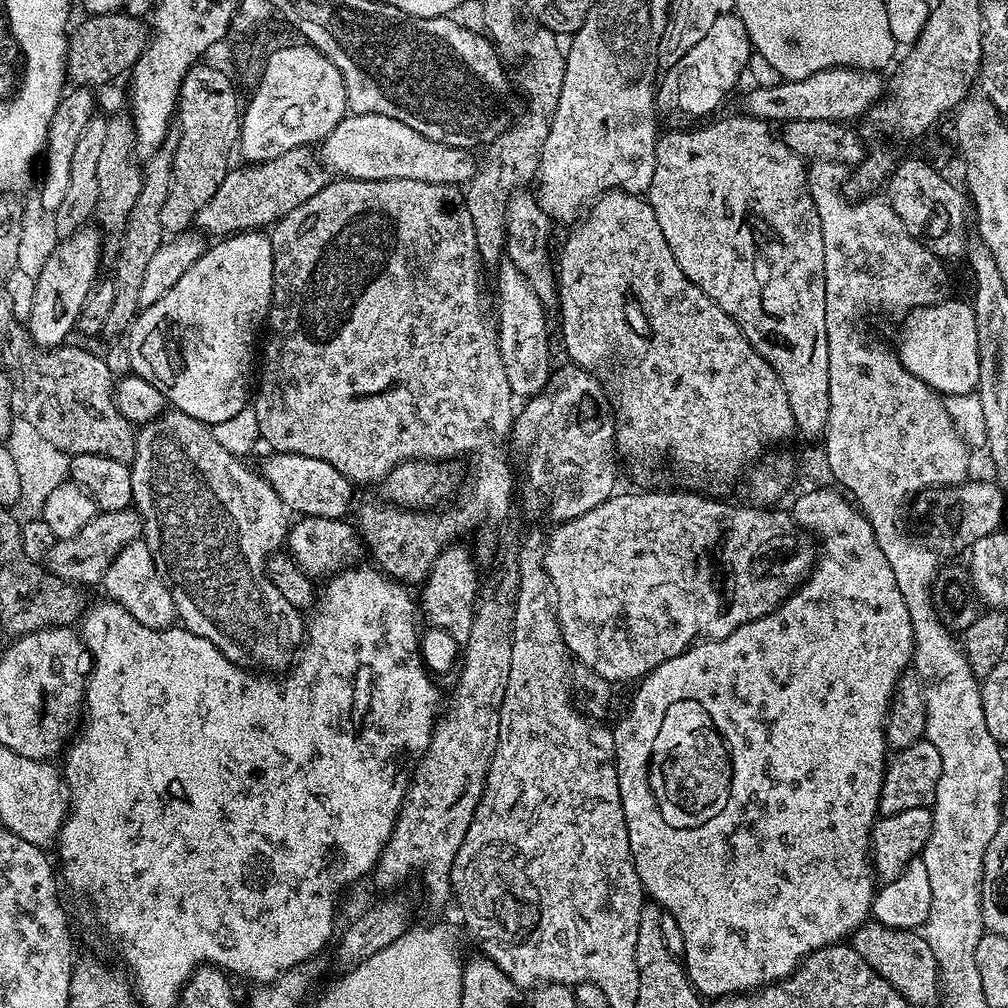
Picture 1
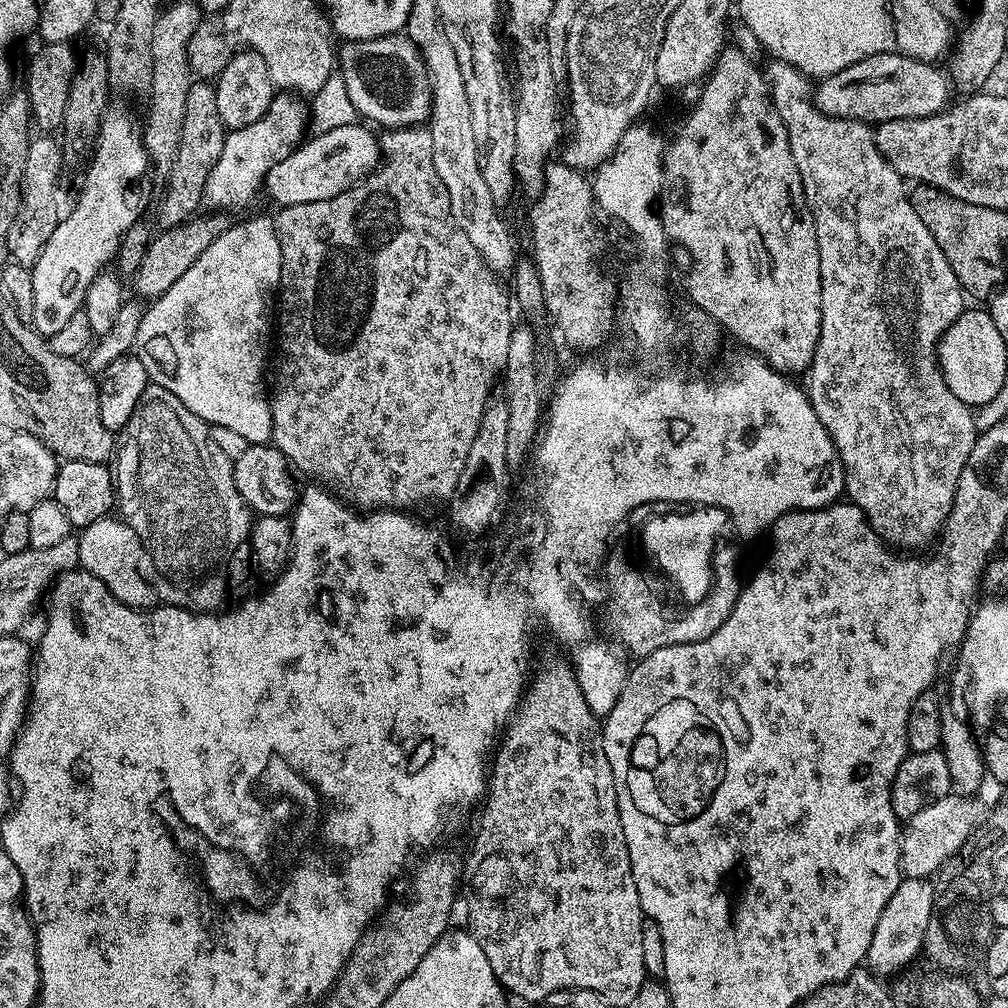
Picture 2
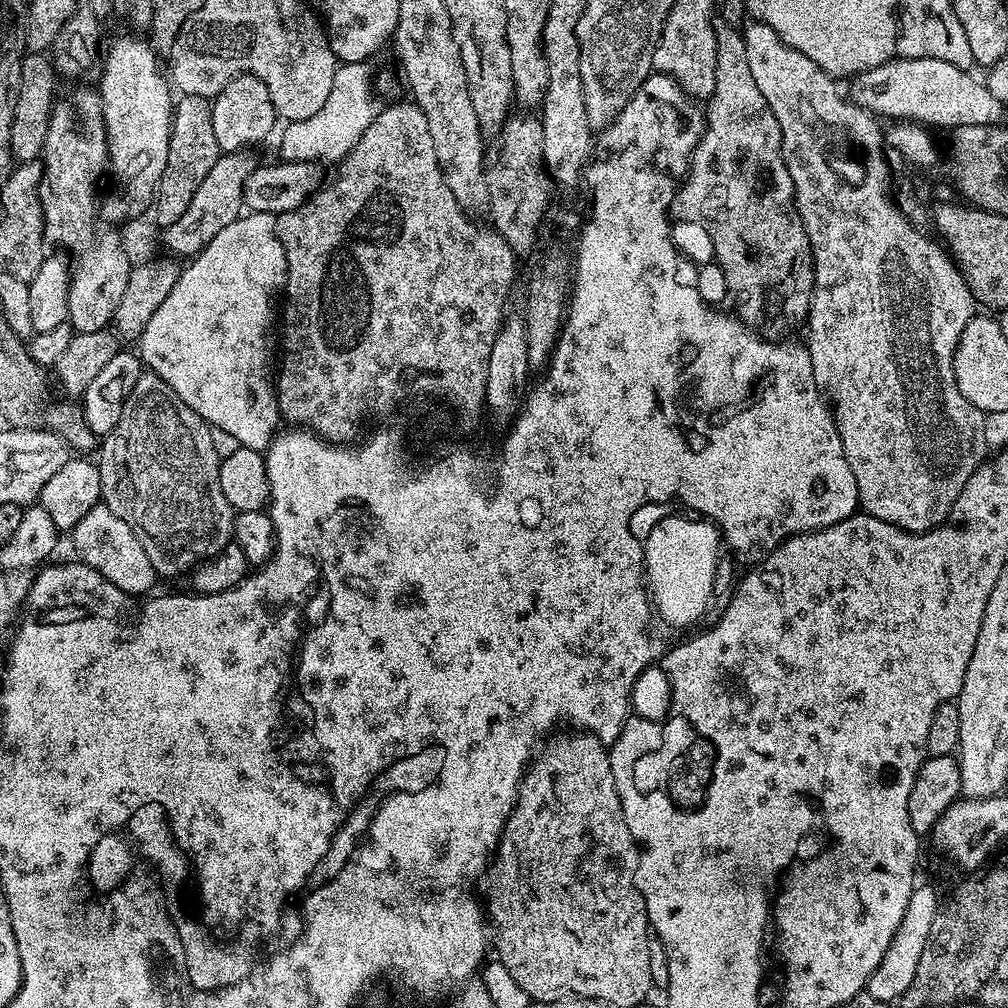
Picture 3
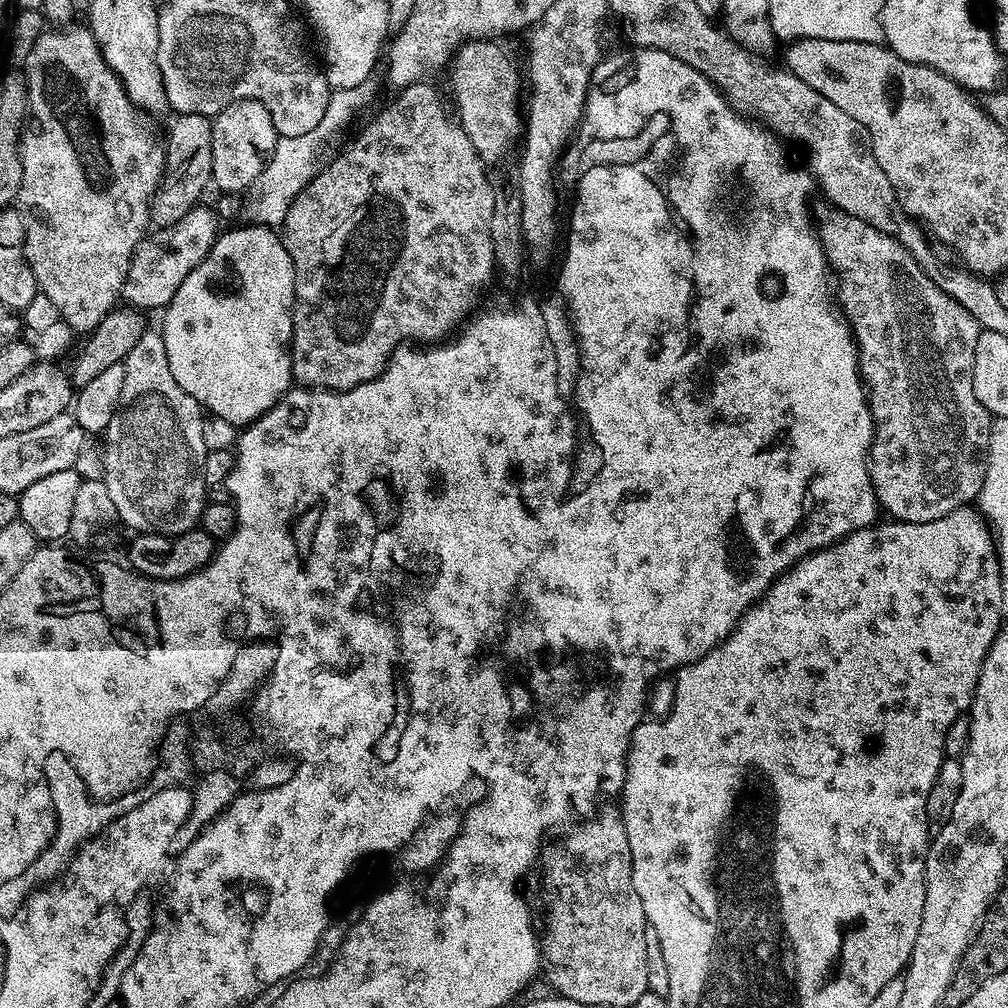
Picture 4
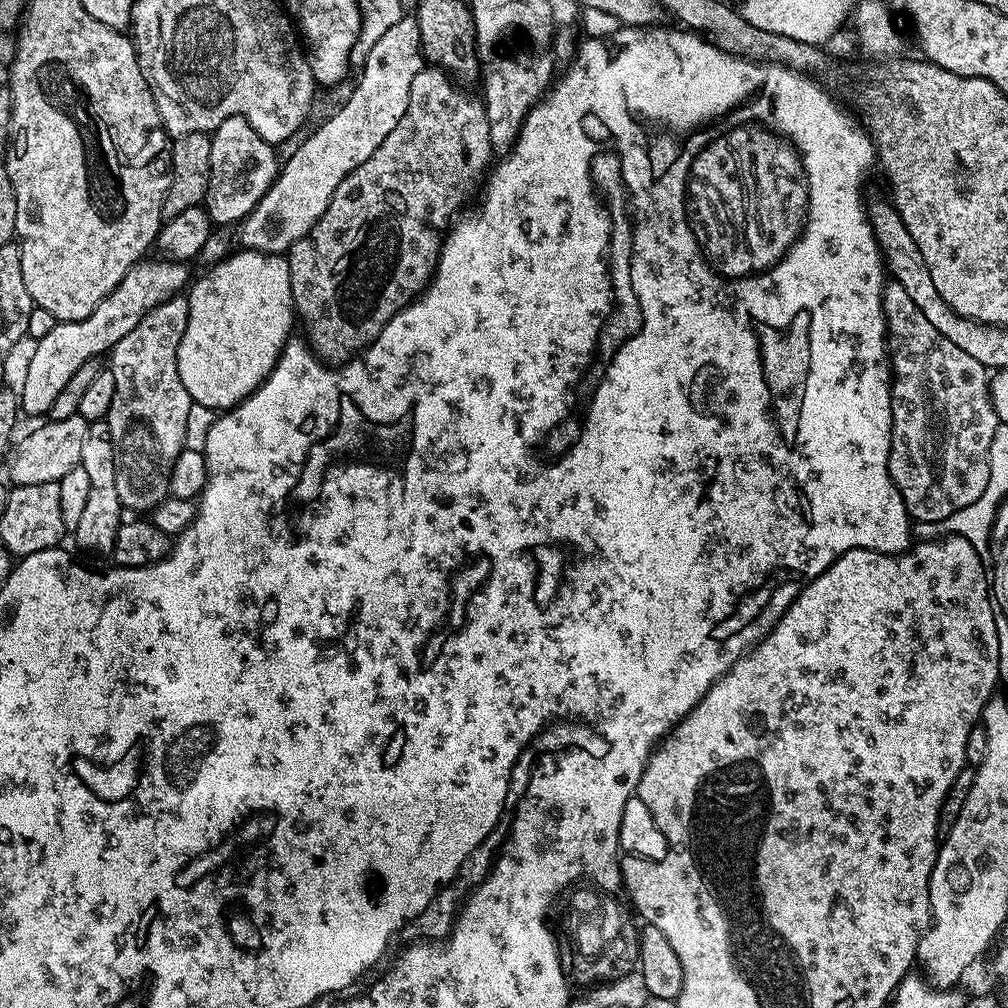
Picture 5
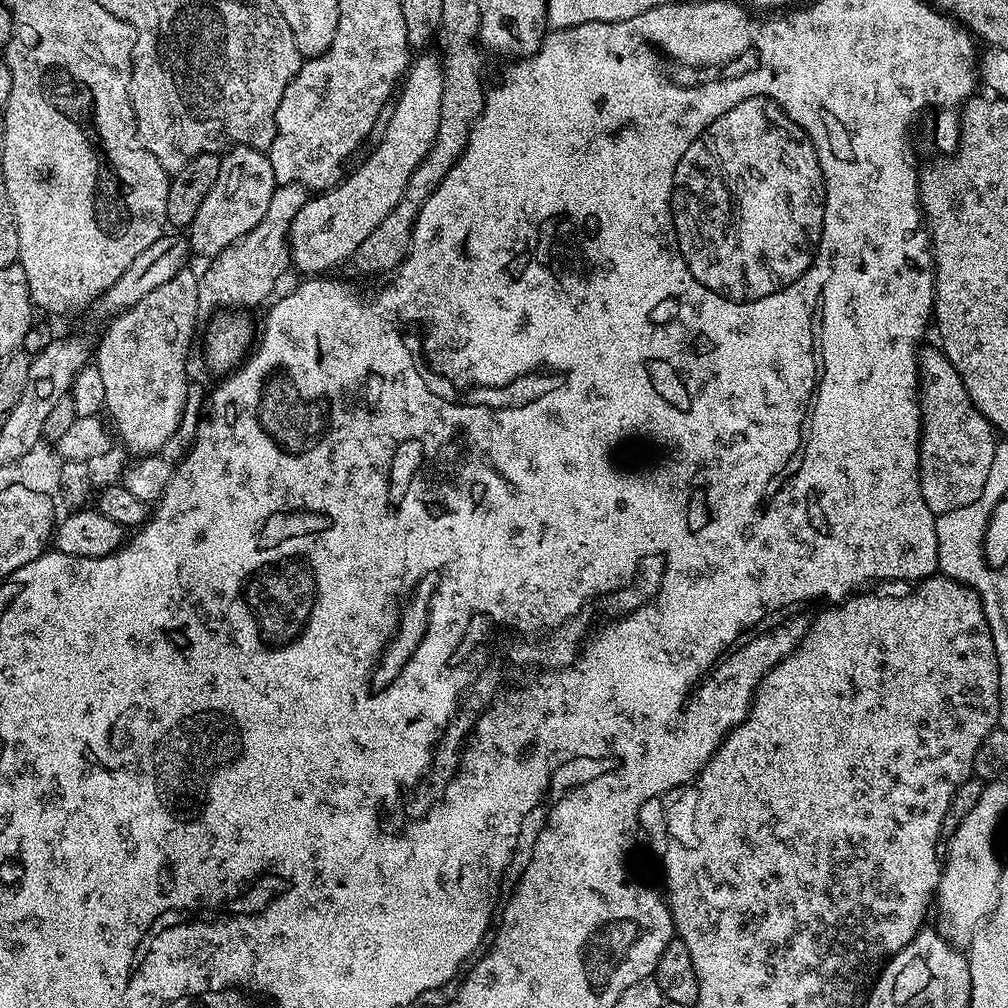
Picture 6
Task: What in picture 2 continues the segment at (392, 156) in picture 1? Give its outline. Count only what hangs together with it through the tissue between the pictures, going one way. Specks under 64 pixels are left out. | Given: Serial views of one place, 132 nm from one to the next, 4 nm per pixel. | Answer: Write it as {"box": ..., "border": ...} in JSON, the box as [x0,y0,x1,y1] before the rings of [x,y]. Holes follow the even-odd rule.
{"box":[264,122,382,207],"border":[[[358,122],[348,125],[342,125],[326,132],[309,137],[304,143],[294,148],[289,155],[273,166],[267,174],[264,183],[265,193],[277,203],[279,207],[288,207],[290,205],[301,205],[303,202],[325,201],[327,198],[337,197],[344,193],[356,183],[359,183],[367,175],[379,167],[382,160],[379,139],[376,134],[372,134]]]}

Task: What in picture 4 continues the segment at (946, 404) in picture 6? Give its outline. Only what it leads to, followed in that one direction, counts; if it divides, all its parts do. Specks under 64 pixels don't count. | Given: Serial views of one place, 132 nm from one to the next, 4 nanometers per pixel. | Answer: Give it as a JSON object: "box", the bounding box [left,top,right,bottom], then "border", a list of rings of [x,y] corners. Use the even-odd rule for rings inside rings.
{"box":[818,206,994,524],"border":[[[835,206],[825,207],[825,212],[818,216],[818,235],[820,244],[824,247],[824,253],[828,259],[828,267],[833,273],[840,272],[840,288],[838,284],[838,307],[848,319],[848,325],[852,327],[852,337],[856,340],[856,353],[860,359],[860,379],[868,393],[868,409],[872,411],[872,421],[876,427],[876,433],[872,435],[872,449],[868,452],[868,473],[870,482],[874,486],[876,501],[881,509],[889,512],[893,521],[902,524],[921,524],[922,522],[934,522],[938,518],[946,518],[950,510],[971,505],[977,499],[982,490],[982,482],[986,478],[986,466],[988,465],[988,447],[990,446],[990,434],[994,417],[978,402],[974,394],[974,382],[972,371],[974,370],[974,346],[978,346],[978,338],[982,331],[980,324],[958,303],[940,289],[928,275],[921,270],[918,262],[893,236],[887,236],[882,230],[870,226],[857,216],[851,216]]]}

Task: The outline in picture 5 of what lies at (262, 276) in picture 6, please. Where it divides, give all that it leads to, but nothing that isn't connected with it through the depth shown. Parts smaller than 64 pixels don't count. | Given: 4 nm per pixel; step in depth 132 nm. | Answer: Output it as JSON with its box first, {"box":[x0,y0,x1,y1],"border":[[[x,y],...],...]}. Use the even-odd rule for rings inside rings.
{"box":[239,14,426,253],"border":[[[406,14],[378,42],[362,62],[364,70],[356,89],[348,101],[324,121],[310,136],[306,137],[292,152],[288,161],[283,161],[277,171],[276,181],[254,206],[251,214],[239,225],[240,244],[244,250],[287,253],[322,218],[330,198],[338,186],[351,174],[398,126],[406,106],[410,102],[410,85],[414,77],[426,66],[424,53],[420,51],[420,35],[415,15]]]}

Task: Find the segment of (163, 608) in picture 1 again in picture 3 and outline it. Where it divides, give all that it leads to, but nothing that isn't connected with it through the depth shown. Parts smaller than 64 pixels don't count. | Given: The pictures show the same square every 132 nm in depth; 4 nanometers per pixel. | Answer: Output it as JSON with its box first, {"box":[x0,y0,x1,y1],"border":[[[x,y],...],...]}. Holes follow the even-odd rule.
{"box":[70,506,158,598],"border":[[[103,506],[90,510],[90,514],[86,514],[86,518],[82,518],[82,522],[78,522],[78,526],[72,529],[70,539],[80,555],[77,557],[94,570],[98,570],[102,578],[114,582],[118,590],[140,598],[155,589],[152,587],[158,583],[158,577],[146,550],[142,550],[138,534],[121,516],[114,514],[114,510]]]}

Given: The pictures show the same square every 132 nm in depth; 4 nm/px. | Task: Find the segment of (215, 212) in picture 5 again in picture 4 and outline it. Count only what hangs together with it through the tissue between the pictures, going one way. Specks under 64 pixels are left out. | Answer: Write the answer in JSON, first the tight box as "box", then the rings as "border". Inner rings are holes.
{"box":[212,99,276,193],"border":[[[242,99],[226,105],[212,120],[212,184],[224,192],[247,193],[262,174],[276,140],[276,128],[264,103]]]}

